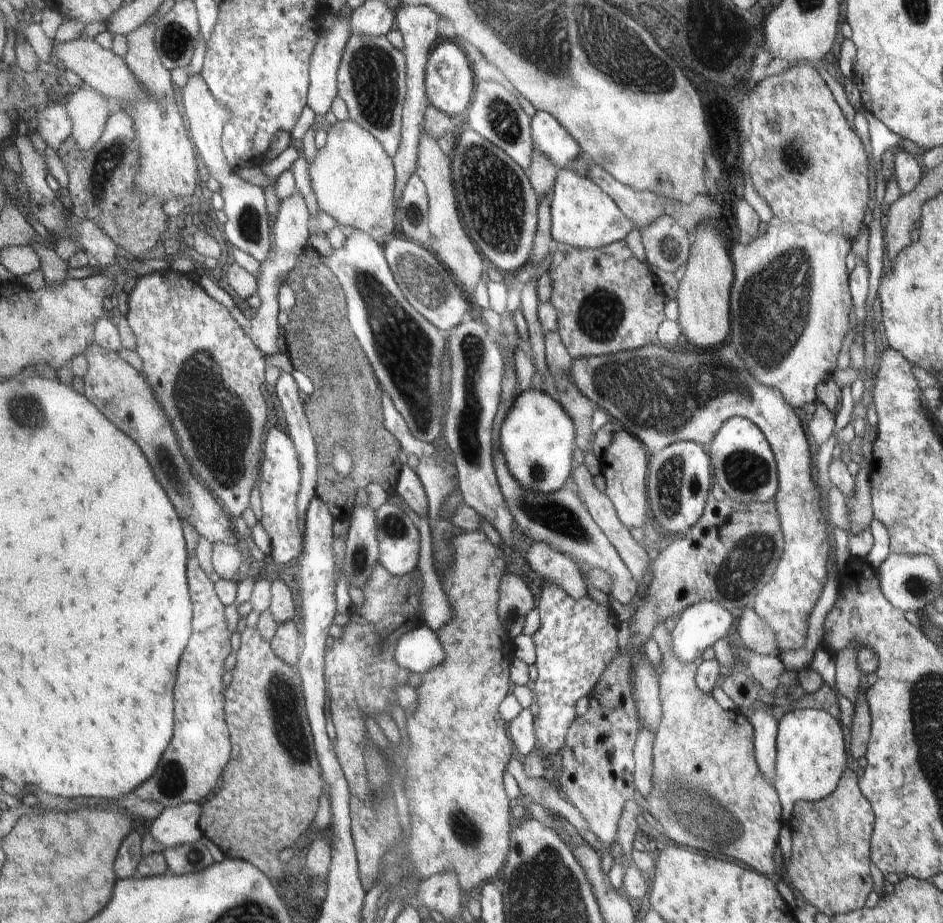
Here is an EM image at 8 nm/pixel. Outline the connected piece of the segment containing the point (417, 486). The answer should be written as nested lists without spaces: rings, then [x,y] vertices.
[[[411,462],[403,468],[398,494],[420,516],[429,514],[430,503],[428,495],[420,476],[416,472],[415,463]]]

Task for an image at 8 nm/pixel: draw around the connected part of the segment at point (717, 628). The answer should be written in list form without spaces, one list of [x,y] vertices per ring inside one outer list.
[[[712,601],[699,602],[698,604],[691,606],[690,609],[686,610],[686,612],[678,618],[677,625],[672,631],[674,652],[683,663],[694,663],[694,660],[696,660],[698,656],[702,656],[702,653],[708,647],[712,647],[717,640],[722,639],[724,636],[727,636],[728,638],[734,637],[734,635],[729,635],[729,630],[734,632],[734,624],[734,617],[731,616],[729,610],[725,609],[722,605]]]

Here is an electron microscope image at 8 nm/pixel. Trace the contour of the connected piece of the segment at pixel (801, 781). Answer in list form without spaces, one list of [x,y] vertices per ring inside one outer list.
[[[823,709],[788,710],[777,722],[776,774],[773,787],[781,804],[781,817],[788,826],[790,812],[798,801],[821,801],[837,789],[848,756],[841,721]]]

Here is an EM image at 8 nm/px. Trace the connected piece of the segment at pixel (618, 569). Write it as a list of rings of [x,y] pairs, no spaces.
[[[502,438],[498,440],[498,452],[495,456],[495,466],[502,492],[509,502],[510,512],[516,518],[517,529],[526,538],[530,538],[534,544],[547,544],[556,550],[571,555],[582,564],[589,567],[598,567],[606,570],[613,576],[613,594],[622,604],[632,604],[634,598],[639,596],[638,582],[634,578],[633,571],[622,558],[621,551],[614,546],[613,540],[602,530],[598,521],[590,512],[589,506],[573,486],[567,486],[558,492],[536,492],[526,490],[518,478],[514,478],[510,470]]]

